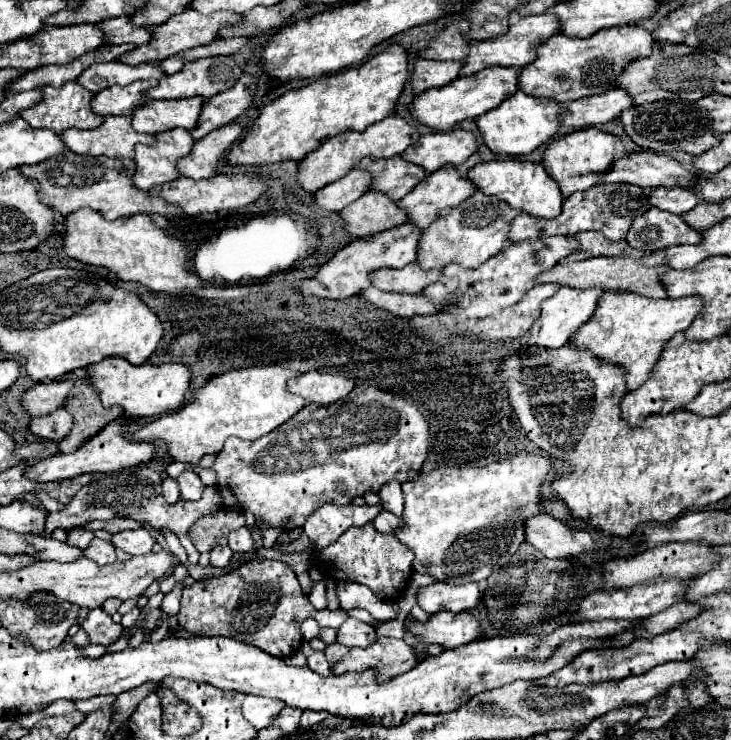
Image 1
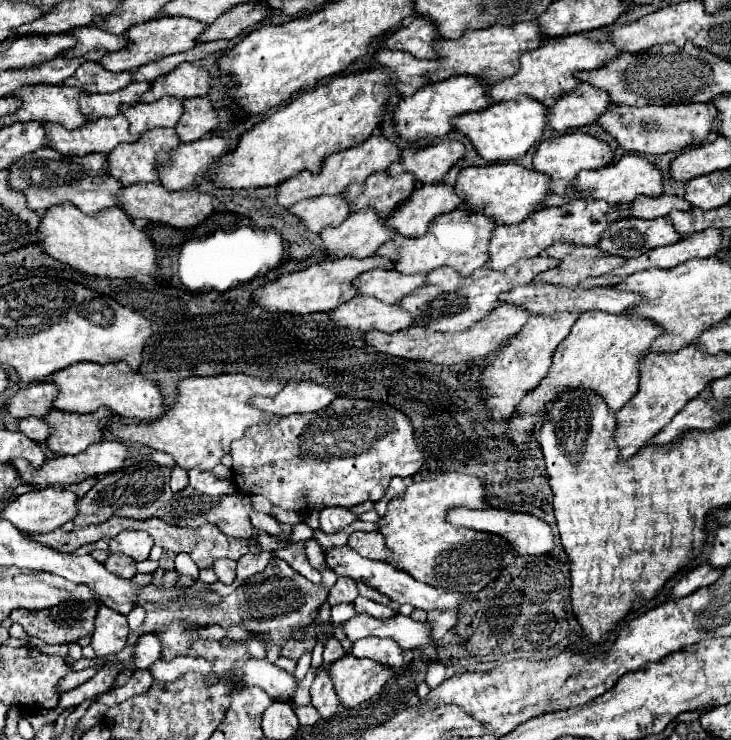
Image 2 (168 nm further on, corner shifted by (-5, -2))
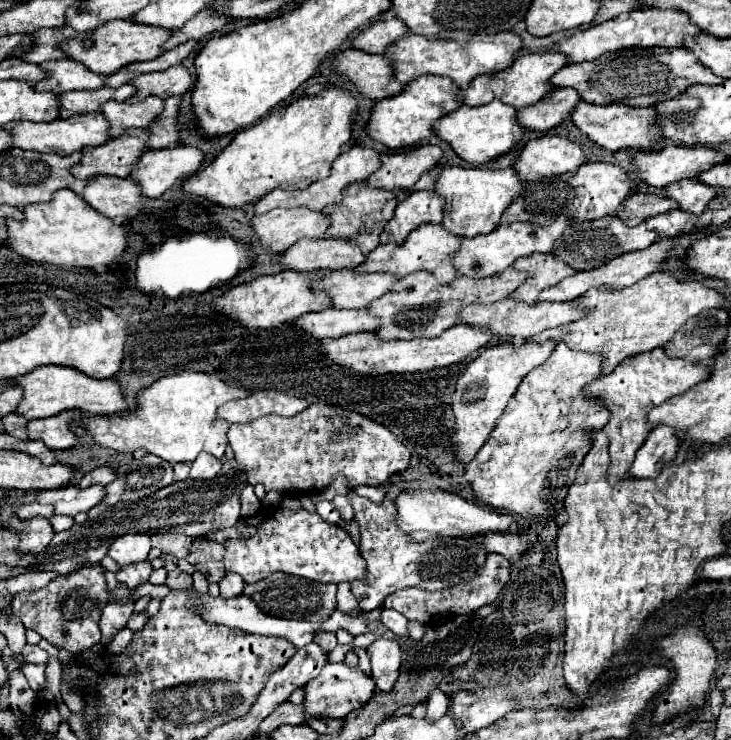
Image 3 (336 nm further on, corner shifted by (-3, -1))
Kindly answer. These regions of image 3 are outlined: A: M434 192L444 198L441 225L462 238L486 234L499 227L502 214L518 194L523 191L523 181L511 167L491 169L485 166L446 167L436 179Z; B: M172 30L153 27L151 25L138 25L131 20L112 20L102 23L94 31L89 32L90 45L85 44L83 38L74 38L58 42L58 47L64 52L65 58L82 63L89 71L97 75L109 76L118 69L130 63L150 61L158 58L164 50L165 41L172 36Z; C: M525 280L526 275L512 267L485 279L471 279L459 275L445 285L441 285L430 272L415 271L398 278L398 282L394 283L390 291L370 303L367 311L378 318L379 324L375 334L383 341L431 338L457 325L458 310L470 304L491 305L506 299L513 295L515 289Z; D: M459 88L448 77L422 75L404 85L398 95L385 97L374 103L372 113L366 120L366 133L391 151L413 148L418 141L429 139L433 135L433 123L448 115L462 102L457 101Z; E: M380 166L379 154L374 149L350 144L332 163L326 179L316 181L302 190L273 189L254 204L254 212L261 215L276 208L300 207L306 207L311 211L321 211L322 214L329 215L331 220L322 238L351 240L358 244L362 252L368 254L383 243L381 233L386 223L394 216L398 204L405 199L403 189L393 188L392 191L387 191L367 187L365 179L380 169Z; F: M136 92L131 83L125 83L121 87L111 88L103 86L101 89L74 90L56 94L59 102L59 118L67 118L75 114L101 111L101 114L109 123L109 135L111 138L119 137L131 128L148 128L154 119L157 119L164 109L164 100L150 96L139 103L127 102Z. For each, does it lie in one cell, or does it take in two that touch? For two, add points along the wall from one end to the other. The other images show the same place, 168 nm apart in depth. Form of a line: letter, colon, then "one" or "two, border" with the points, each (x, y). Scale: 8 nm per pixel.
A: one
B: one
C: one
D: one
E: two, border (364, 182), (350, 184), (341, 192), (342, 198), (339, 202), (327, 204), (320, 210)
F: two, border (126, 102), (108, 100), (101, 107), (101, 110)

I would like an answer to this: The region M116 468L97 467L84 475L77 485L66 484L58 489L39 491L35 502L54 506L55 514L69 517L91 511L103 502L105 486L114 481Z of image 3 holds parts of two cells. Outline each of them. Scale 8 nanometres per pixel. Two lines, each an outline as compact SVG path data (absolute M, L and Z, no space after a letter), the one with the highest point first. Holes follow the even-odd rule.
M109 466L97 467L96 469L89 471L84 475L82 480L79 482L79 487L87 489L91 485L102 485L106 486L114 481L116 476L116 468Z
M66 484L58 489L39 491L35 502L44 505L54 506L55 514L68 515L69 517L91 511L103 502L105 497L105 486L91 485L87 489L82 489L77 485Z

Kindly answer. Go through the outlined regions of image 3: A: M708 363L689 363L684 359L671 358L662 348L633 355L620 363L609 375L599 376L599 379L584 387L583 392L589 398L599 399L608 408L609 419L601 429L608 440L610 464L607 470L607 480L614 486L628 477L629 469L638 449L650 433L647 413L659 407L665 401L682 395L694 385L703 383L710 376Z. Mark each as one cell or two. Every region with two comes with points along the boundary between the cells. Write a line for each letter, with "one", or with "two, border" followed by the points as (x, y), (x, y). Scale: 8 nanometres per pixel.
A: one

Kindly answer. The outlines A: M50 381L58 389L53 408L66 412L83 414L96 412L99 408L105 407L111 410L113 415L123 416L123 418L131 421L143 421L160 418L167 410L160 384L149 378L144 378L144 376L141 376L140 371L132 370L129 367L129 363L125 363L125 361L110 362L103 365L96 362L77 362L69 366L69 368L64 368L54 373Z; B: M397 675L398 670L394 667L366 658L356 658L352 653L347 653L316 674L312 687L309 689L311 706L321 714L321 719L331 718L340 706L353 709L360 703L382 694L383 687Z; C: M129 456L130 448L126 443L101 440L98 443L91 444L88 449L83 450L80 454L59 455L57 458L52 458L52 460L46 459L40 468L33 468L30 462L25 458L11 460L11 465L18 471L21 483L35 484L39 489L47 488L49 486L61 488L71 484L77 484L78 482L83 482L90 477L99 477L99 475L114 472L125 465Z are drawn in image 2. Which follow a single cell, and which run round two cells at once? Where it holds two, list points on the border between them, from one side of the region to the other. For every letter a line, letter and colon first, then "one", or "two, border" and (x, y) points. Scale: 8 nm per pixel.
A: one
B: two, border (328, 667), (333, 689), (341, 705)
C: one

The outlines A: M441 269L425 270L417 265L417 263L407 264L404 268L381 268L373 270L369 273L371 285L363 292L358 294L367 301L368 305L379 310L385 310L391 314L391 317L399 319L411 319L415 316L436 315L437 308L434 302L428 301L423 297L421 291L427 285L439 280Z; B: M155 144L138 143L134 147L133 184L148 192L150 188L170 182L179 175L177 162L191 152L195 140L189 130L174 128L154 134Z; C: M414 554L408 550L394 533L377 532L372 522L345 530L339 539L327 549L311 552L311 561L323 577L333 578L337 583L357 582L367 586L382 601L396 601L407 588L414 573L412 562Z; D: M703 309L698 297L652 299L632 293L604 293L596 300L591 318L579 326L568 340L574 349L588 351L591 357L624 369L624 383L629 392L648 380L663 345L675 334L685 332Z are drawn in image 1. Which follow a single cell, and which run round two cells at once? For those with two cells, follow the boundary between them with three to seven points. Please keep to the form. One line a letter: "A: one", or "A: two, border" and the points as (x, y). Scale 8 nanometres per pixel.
A: two, border (371, 285), (385, 291), (420, 294)
B: one
C: one
D: one

